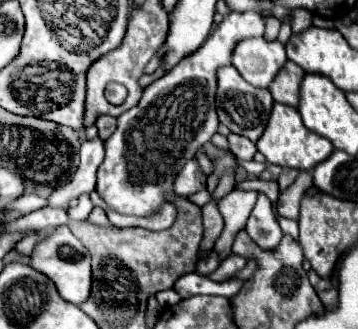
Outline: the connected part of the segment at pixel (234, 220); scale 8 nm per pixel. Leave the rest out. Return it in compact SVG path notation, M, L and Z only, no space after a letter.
M231 191L217 201L219 213L223 215L225 227L215 243L215 251L223 255L223 259L231 253L233 239L239 229L245 229L249 213L257 201L257 191Z

